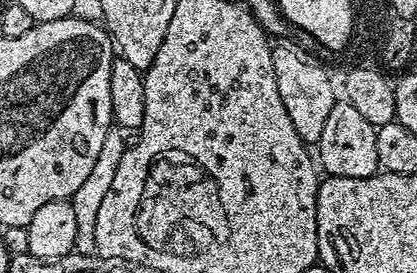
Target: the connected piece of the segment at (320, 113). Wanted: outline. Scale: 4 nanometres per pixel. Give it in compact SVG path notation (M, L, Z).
M285 41L282 45L279 43L273 45L273 62L275 63L275 77L277 82L279 83L279 93L283 95L283 105L287 107L287 113L291 115L291 121L295 123L295 129L299 131L299 135L305 140L306 143L316 143L316 141L321 138L323 135L323 127L327 123L327 117L331 115L331 107L337 102L339 99L339 93L333 90L333 81L329 78L329 73L326 66L323 64L322 60L317 57L316 52L308 51L304 49L301 45L296 45L293 41Z

